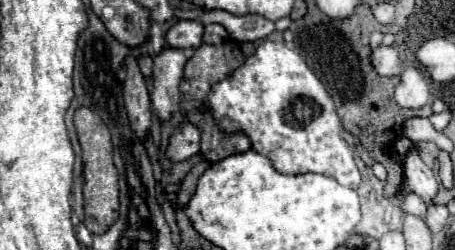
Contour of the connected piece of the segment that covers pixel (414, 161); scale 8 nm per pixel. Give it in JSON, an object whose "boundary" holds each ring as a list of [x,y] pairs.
{"boundary":[[[410,151],[404,159],[404,177],[406,187],[416,193],[426,205],[432,205],[438,195],[438,181],[430,167],[426,167],[418,151]]]}

